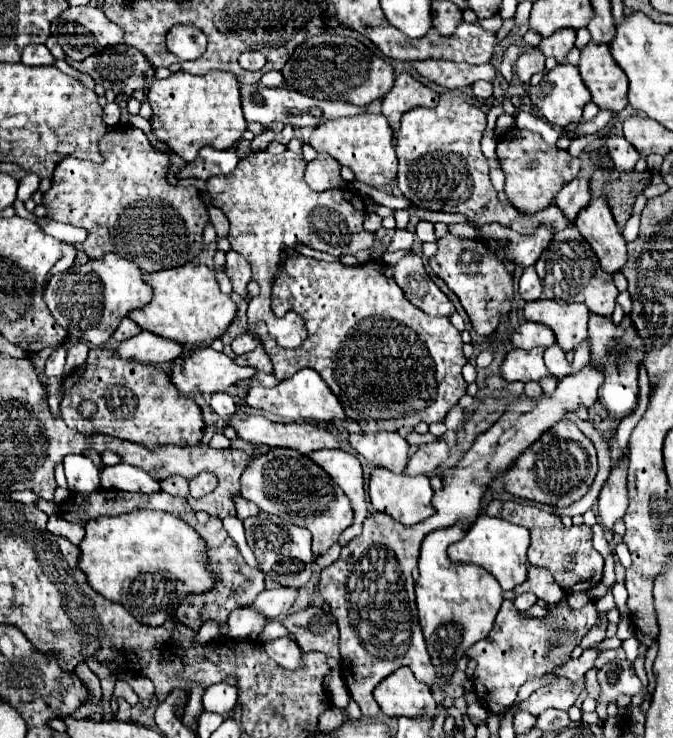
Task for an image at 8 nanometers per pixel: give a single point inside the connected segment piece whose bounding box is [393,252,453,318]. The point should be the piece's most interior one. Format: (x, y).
(410, 274)

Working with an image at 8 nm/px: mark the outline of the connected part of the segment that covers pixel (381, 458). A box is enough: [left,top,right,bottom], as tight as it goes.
[349,432,409,474]

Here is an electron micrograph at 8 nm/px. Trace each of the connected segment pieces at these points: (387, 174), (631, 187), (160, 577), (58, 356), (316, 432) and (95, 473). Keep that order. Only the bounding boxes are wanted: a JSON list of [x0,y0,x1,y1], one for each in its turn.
[[309,114,397,188],[589,168,649,228],[79,510,215,626],[45,346,65,378],[227,412,341,454],[63,454,101,494]]

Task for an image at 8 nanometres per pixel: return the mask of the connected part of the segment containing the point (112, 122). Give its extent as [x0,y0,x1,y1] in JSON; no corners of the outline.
[103,102,121,128]

